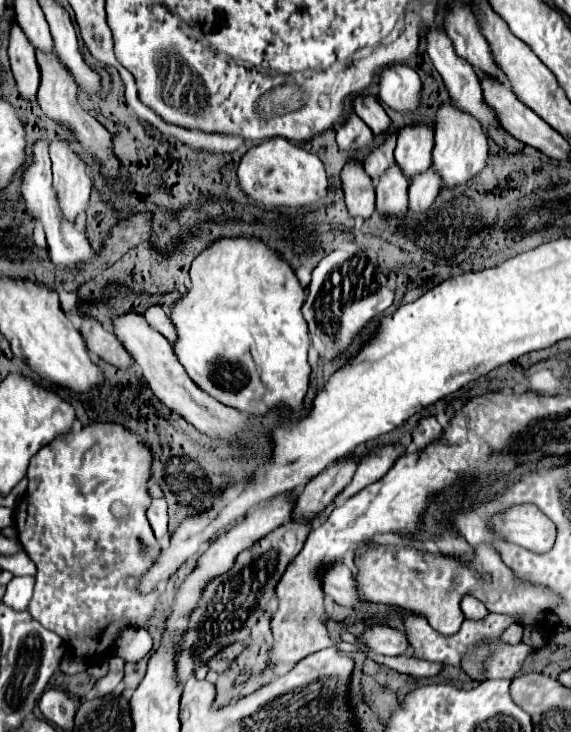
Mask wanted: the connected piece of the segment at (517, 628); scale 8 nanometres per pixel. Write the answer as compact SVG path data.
M512 624L512 626L508 627L502 636L500 636L500 639L505 642L512 645L519 644L523 637L523 629L521 625L518 624Z

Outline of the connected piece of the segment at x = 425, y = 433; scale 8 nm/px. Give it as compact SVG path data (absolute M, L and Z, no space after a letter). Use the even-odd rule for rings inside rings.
M428 416L418 422L418 428L414 430L414 446L416 450L424 450L432 442L436 442L442 436L442 426L436 422L436 418Z

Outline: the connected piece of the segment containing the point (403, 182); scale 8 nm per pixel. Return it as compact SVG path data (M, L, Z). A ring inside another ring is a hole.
M398 166L390 168L376 186L376 212L388 218L400 218L408 206L408 180Z

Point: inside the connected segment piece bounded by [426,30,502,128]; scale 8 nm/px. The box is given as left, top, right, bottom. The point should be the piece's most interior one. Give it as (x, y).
(462, 84)

